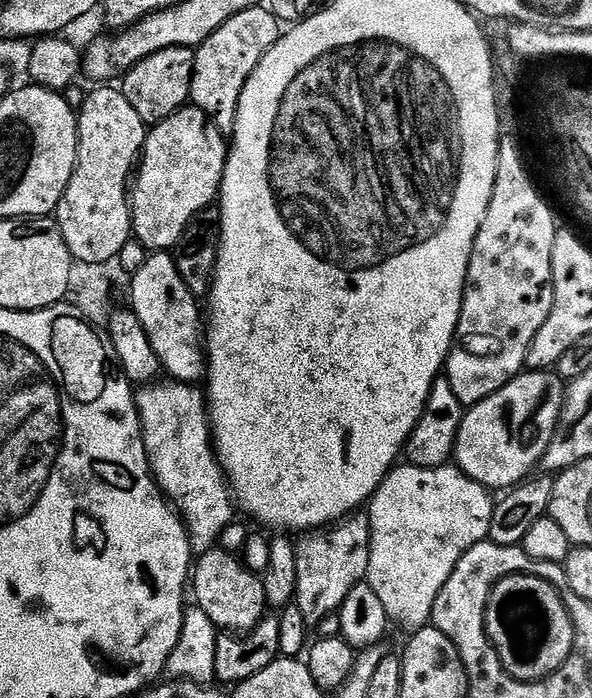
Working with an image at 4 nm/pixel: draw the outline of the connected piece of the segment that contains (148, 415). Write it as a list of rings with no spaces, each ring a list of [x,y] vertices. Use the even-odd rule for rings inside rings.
[[[179,382],[168,384],[153,383],[135,393],[136,411],[139,413],[139,427],[143,437],[144,451],[148,453],[148,463],[157,484],[166,493],[167,499],[178,509],[188,532],[188,542],[193,553],[210,551],[219,541],[220,534],[227,524],[234,520],[234,496],[224,478],[224,471],[216,460],[212,433],[208,423],[206,396],[199,387]]]

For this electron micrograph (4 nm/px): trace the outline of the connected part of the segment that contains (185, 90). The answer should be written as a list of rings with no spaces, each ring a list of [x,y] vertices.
[[[167,48],[150,54],[142,62],[123,73],[122,91],[124,97],[138,110],[138,118],[146,126],[155,126],[164,121],[167,116],[174,114],[189,103],[192,94],[192,75],[196,53],[190,48]]]

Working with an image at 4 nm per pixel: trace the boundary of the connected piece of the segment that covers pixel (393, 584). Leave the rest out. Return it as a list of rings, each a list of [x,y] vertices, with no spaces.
[[[411,466],[393,467],[392,471],[385,476],[380,487],[372,493],[372,499],[366,508],[366,517],[368,519],[369,534],[369,568],[366,577],[366,583],[372,587],[374,594],[378,594],[378,598],[382,602],[382,606],[386,610],[389,621],[393,625],[405,628],[405,633],[411,634],[417,632],[419,628],[429,627],[432,619],[432,607],[438,598],[438,594],[442,590],[442,586],[446,586],[446,582],[450,578],[450,574],[456,569],[456,564],[464,555],[469,552],[475,544],[482,544],[488,540],[488,531],[490,530],[490,518],[492,517],[492,509],[494,507],[494,496],[484,485],[479,484],[477,480],[472,480],[465,472],[460,471],[456,466],[445,466],[443,468],[413,468]]]

